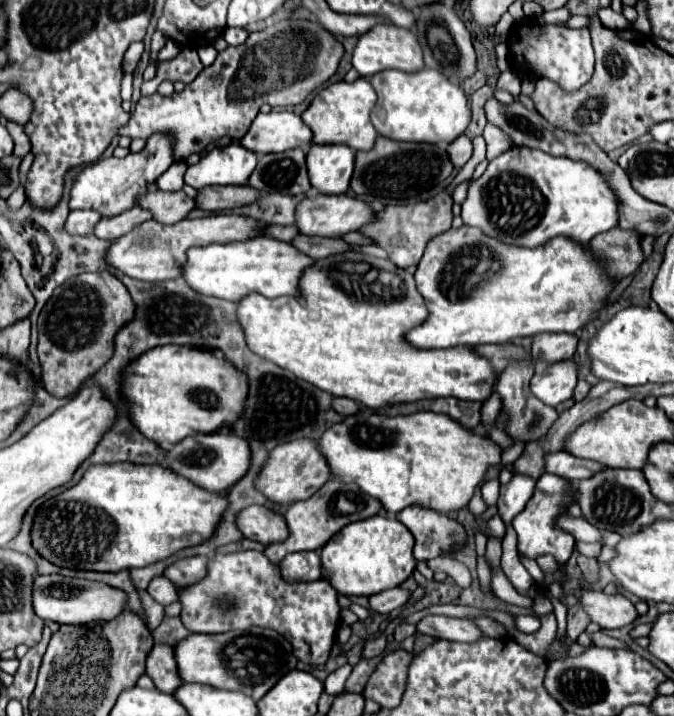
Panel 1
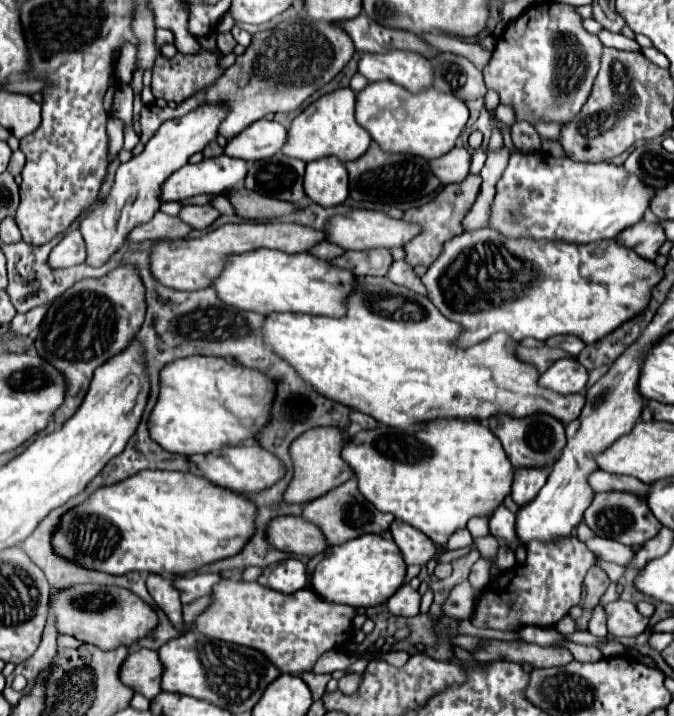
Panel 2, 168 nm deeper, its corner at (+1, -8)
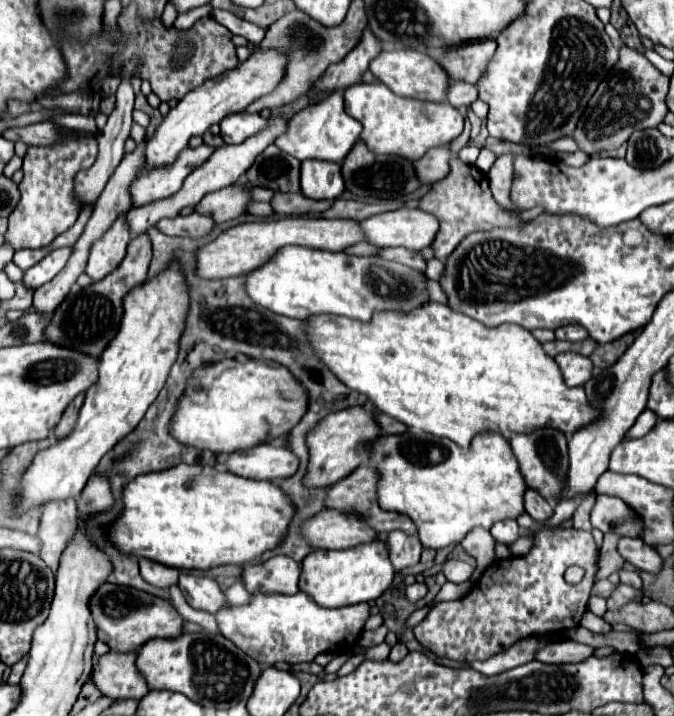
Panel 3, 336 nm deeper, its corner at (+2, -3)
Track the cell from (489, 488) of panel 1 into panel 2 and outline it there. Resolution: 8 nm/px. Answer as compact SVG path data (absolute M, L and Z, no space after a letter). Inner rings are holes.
M484 515L484 517L472 517L468 521L468 531L472 533L474 539L488 535L488 515Z

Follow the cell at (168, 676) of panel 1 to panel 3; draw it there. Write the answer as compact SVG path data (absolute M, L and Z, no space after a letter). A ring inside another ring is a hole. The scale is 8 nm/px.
M107 652L99 656L93 668L93 682L103 696L141 700L149 690L145 678L135 666L135 652Z

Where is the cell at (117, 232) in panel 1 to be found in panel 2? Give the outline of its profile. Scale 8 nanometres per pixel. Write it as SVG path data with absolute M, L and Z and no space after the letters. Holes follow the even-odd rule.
M156 211L156 215L140 225L134 227L134 231L128 233L128 243L140 243L140 241L154 241L154 239L182 239L190 233L190 227L182 223L176 217L170 217L162 211Z

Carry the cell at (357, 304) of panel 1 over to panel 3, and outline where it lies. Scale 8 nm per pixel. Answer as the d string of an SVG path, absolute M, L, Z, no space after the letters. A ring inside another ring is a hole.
M429 302L411 314L379 312L367 324L343 316L321 314L307 320L307 334L329 370L351 390L367 394L383 414L393 416L409 428L439 438L447 436L463 448L469 448L471 438L479 432L499 432L507 436L509 432L527 434L527 430L551 426L563 434L573 434L599 418L599 410L589 404L583 386L569 388L553 358L543 352L531 332L515 324L487 328L445 304Z

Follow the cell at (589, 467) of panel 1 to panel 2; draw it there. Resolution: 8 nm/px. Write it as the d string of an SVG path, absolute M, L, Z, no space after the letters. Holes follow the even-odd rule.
M594 471L588 477L588 483L594 491L634 491L636 495L646 497L648 495L648 485L626 475L614 475L606 471Z

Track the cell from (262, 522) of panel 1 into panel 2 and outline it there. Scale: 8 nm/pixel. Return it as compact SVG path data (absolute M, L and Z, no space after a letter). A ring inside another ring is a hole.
M282 515L268 523L266 527L266 539L272 549L292 553L292 555L318 555L328 545L324 541L324 535L316 531L312 523L306 523L300 517Z

